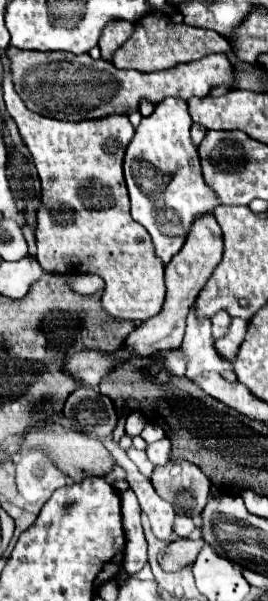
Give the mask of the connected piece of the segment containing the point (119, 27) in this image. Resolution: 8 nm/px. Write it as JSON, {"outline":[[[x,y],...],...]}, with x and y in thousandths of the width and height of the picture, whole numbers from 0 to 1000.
{"outline":[[[414,35],[414,38],[384,48],[377,65],[369,65],[377,95],[384,95],[384,98],[414,98],[422,85],[429,85],[437,78],[451,78],[451,75],[481,65],[489,55],[496,55],[489,38],[474,38],[474,35]]]}

